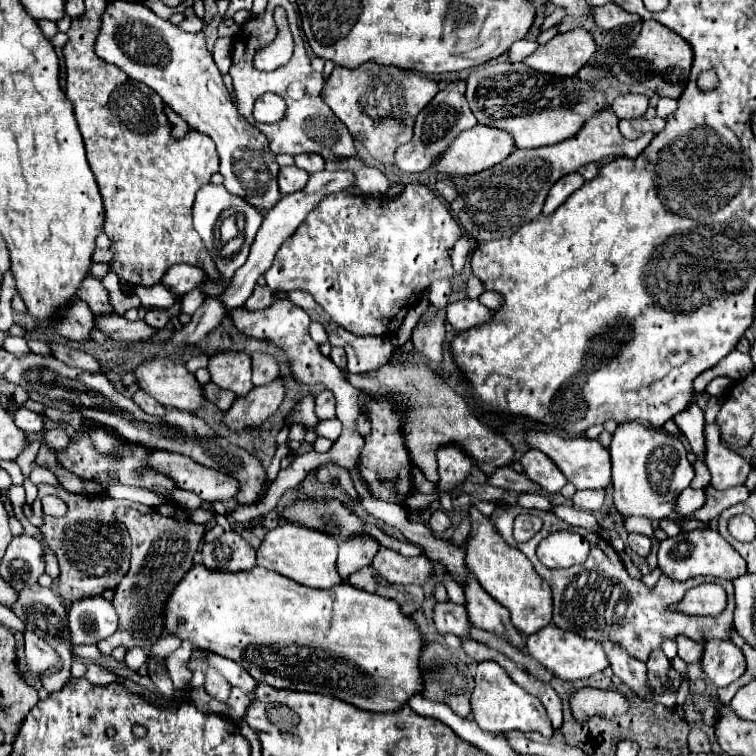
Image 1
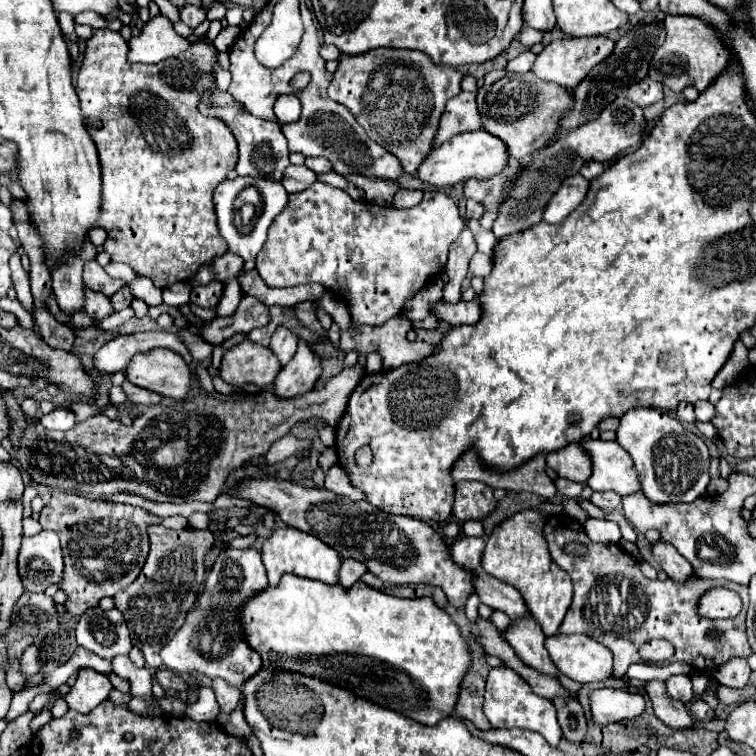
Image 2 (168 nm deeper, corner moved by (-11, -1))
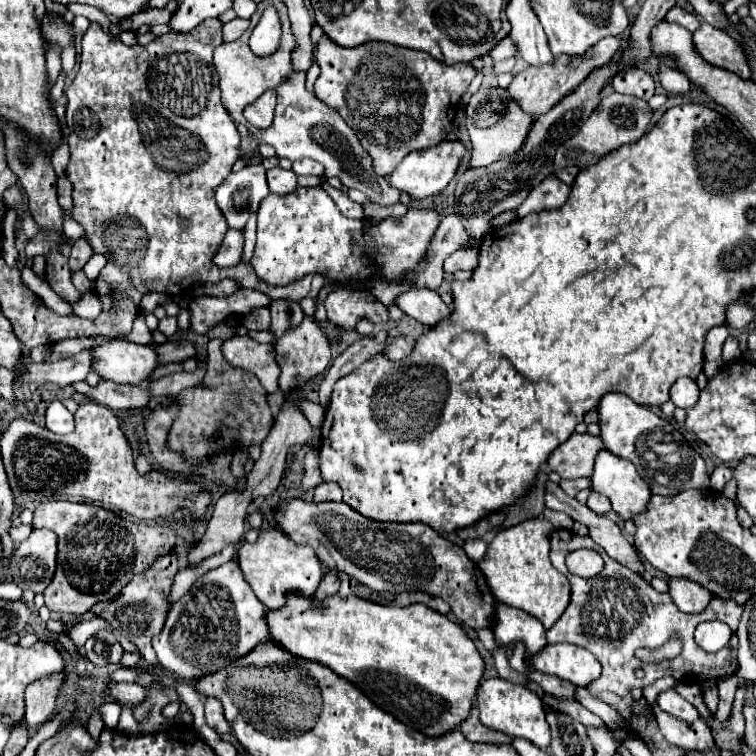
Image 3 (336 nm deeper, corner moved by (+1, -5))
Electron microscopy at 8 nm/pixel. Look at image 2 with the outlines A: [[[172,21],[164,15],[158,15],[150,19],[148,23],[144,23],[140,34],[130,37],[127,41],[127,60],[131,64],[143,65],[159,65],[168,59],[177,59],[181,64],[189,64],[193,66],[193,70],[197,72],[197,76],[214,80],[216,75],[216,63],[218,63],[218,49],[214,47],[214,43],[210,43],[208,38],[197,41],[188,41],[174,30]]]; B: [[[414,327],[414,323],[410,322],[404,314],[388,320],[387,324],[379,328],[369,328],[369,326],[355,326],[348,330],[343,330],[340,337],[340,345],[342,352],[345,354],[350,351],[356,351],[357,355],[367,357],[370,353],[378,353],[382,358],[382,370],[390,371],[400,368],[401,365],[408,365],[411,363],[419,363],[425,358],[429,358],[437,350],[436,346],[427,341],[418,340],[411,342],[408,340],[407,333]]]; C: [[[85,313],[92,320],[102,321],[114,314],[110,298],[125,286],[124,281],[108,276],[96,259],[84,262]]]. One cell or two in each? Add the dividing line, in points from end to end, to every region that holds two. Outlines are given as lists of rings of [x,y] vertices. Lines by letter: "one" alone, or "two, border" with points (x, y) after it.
A: one
B: one
C: two, border (85, 288), (102, 292), (109, 298)

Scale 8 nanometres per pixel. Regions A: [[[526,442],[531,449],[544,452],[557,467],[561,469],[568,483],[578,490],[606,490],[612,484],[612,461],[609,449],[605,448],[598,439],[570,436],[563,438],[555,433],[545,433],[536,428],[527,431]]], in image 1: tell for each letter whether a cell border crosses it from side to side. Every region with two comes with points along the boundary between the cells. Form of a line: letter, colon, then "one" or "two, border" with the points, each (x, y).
A: one

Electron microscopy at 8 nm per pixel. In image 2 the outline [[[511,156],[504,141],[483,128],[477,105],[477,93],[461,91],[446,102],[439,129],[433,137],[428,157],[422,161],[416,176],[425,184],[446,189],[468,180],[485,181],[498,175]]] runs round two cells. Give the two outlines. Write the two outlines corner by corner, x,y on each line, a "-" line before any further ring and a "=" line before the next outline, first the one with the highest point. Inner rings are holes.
461,91
446,102
445,110
440,116
439,129
433,137
431,150
437,149
445,141
452,140
458,133
483,129
477,105
477,93
=
486,129
458,133
452,140
445,141
437,149
430,150
428,157
422,161
416,176
425,184
439,189
446,189
468,180
485,181
498,175
511,156
504,141

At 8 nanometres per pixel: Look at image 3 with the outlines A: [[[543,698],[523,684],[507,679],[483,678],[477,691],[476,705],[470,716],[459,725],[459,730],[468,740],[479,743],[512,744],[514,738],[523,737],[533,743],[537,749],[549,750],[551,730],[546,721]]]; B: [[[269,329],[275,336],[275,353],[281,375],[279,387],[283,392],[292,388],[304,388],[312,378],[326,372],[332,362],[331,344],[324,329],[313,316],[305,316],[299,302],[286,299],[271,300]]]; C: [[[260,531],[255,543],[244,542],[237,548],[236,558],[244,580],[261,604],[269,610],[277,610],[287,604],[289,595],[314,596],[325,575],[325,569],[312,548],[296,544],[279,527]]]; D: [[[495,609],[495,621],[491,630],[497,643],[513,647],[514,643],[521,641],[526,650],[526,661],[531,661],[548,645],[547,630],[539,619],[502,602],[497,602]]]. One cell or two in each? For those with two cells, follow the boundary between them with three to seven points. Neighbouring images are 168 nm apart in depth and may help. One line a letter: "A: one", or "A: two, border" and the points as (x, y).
A: two, border (476, 705), (478, 718), (481, 722), (513, 738)
B: two, border (305, 316), (297, 324), (290, 326), (278, 339)
C: one
D: one

